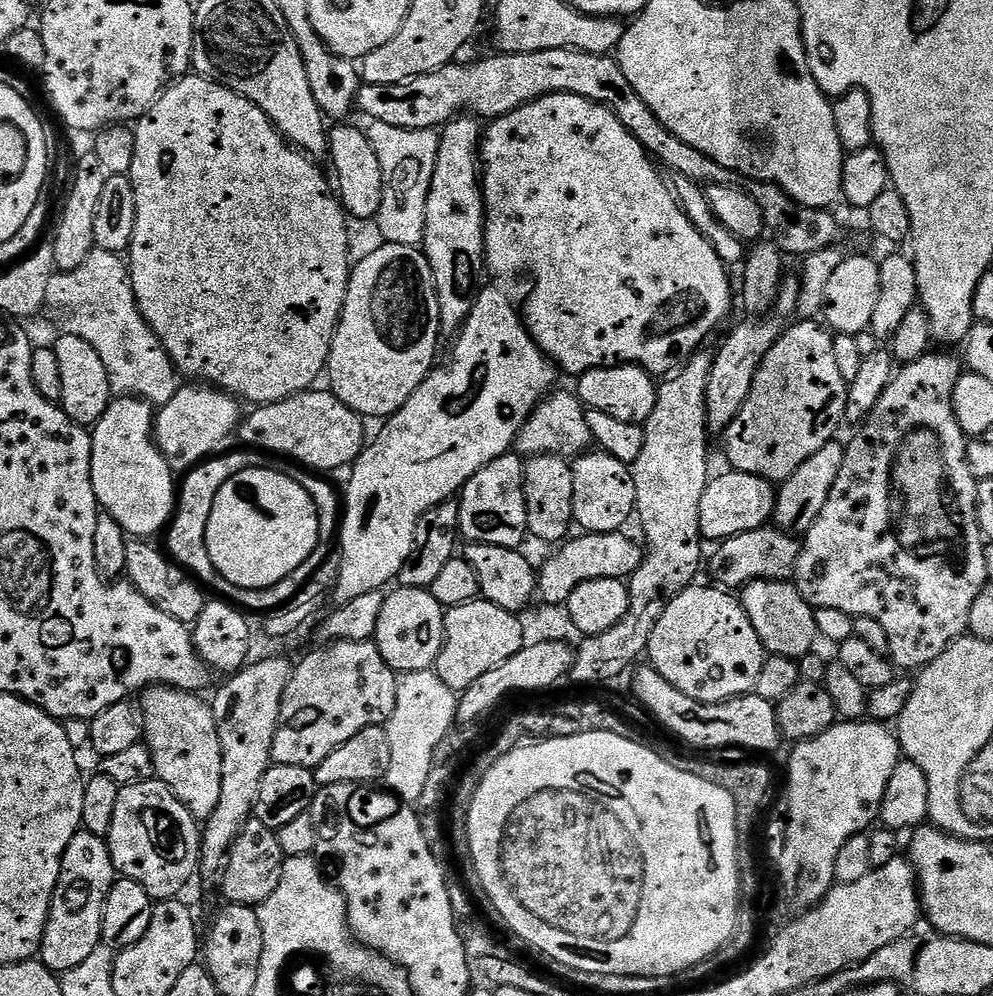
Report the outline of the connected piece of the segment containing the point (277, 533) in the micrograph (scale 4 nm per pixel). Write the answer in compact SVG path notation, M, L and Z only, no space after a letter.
M253 466L230 478L218 490L210 522L206 522L206 550L226 582L242 590L269 588L294 574L318 547L318 510L299 479L276 468Z

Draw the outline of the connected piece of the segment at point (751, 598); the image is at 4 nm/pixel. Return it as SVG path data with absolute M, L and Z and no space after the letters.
M751 580L744 585L738 599L758 638L764 643L765 653L797 661L817 647L815 611L812 605L802 598L795 583L783 580Z

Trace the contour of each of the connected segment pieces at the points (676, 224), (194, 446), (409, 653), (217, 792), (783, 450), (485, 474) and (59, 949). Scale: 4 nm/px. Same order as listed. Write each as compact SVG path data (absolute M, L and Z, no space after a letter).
M555 92L523 104L518 110L491 121L483 129L480 163L484 189L484 258L487 271L496 276L520 276L523 272L532 275L532 293L528 301L522 304L524 324L534 343L561 373L569 372L572 378L579 378L595 368L636 364L654 378L667 377L684 365L695 352L701 351L705 347L704 339L731 314L734 284L728 281L729 269L720 261L718 254L714 254L714 246L710 246L710 242L698 234L690 218L686 218L676 195L668 189L667 179L638 142L638 138L634 138L634 134L630 134L626 126L618 122L615 114L606 110L606 106L569 92Z
M181 386L171 402L155 413L155 441L173 473L184 474L217 455L240 427L241 401L211 386Z
M397 587L395 591L385 595L384 605L378 614L375 646L397 674L431 669L444 645L446 609L433 598L427 588Z
M149 686L144 689L139 697L138 712L142 717L142 740L147 744L148 751L154 758L156 775L162 783L170 789L190 810L190 814L198 822L208 820L219 806L222 798L222 746L218 738L218 726L216 715L212 713L211 707L204 704L199 695L191 692L179 692L176 688L163 686Z
M800 322L792 329L781 331L778 342L766 354L762 366L758 366L758 374L754 378L754 386L750 386L750 394L738 410L734 422L722 433L724 452L733 469L737 472L761 476L763 480L783 482L810 458L810 454L818 454L822 446L833 443L836 427L844 420L844 411L848 401L848 384L842 378L834 359L833 333L827 327L816 322Z
M509 454L494 458L474 478L464 483L458 493L460 505L460 531L465 541L489 544L499 548L519 549L524 539L529 539L526 494L524 493L525 461L519 455Z
M83 830L76 832L74 838L70 838L70 846L66 846L66 854L62 854L60 877L52 895L52 908L48 912L44 941L40 944L38 953L39 962L44 964L49 971L55 974L69 972L74 970L74 966L79 966L89 954L94 954L96 947L102 943L100 935L102 934L102 914L106 906L106 894L110 894L117 879L118 873L110 858L107 839Z

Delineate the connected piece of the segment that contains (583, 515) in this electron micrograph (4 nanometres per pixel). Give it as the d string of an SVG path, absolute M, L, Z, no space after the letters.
M589 450L571 461L574 478L573 521L581 524L584 532L618 532L636 510L634 478L631 467L618 458L599 450Z

